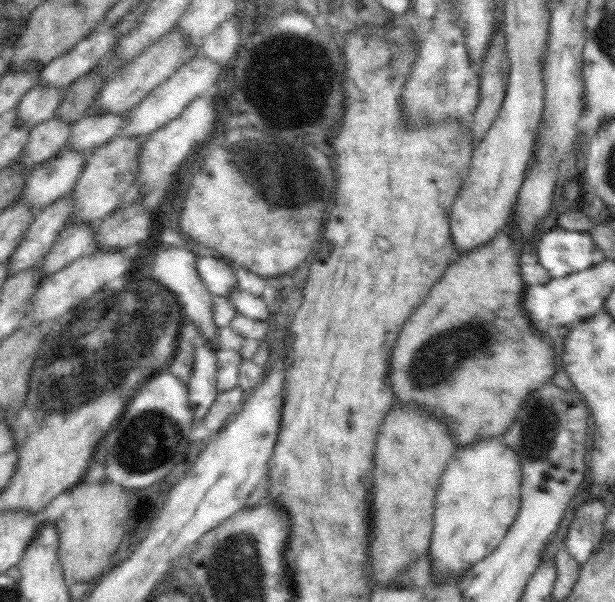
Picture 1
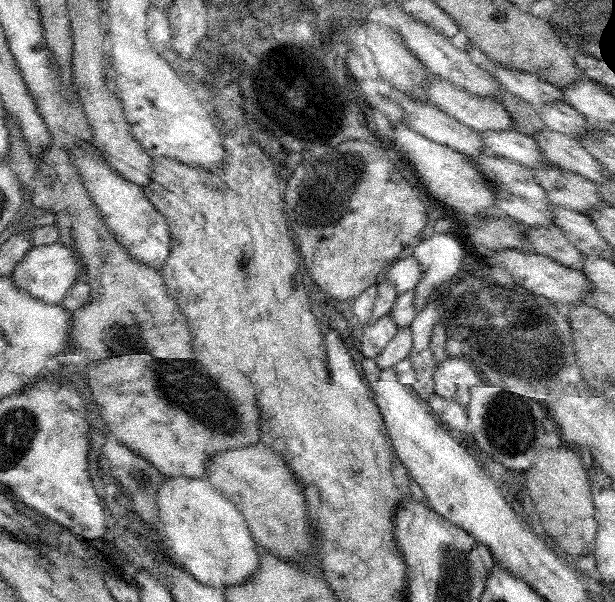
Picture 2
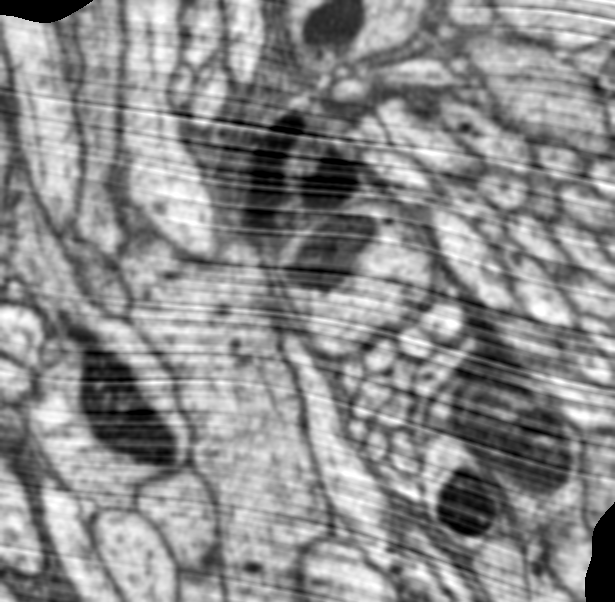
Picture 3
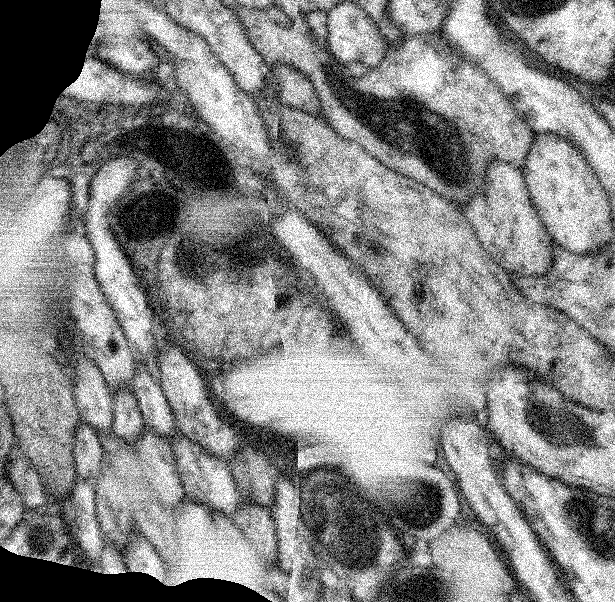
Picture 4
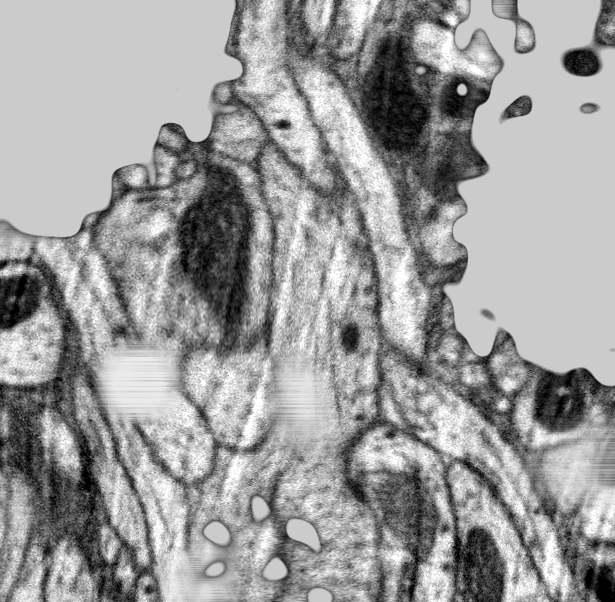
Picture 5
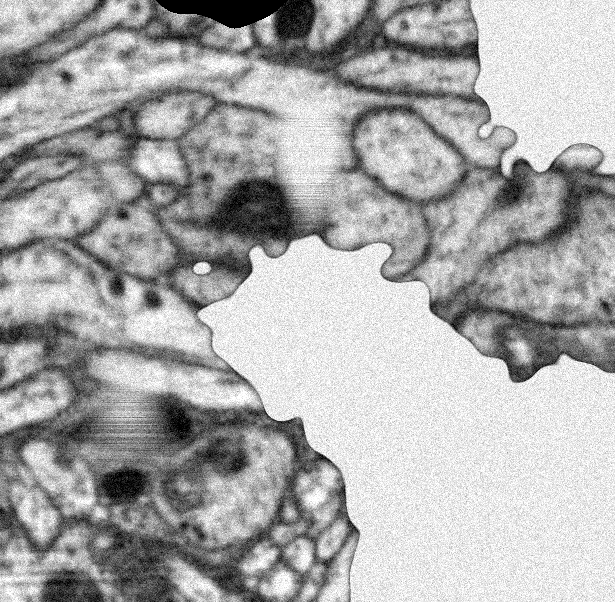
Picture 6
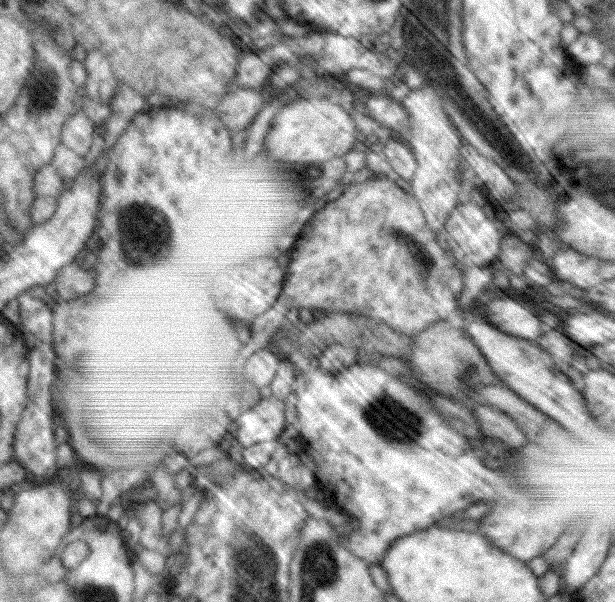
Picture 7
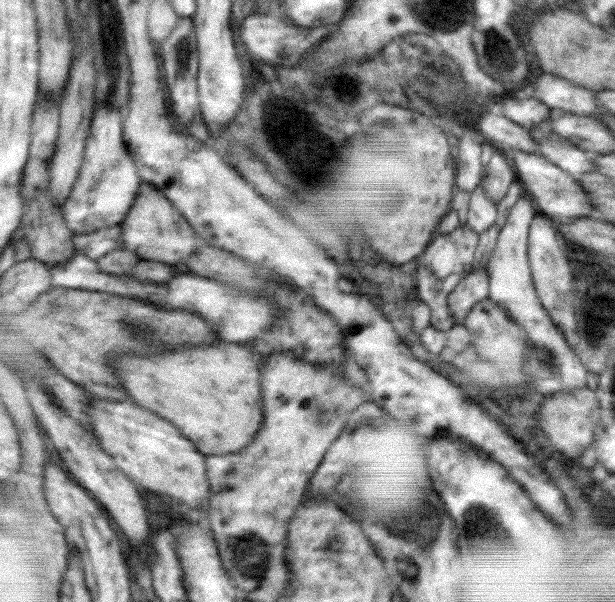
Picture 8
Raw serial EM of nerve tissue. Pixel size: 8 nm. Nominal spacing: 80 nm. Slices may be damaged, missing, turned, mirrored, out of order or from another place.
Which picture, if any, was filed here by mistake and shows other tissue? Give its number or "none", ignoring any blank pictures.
7

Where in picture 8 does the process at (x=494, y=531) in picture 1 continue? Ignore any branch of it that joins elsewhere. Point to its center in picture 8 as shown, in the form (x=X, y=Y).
(x=150, y=451)

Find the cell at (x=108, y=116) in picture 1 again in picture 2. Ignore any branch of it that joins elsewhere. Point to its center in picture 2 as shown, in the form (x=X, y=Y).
(x=518, y=147)

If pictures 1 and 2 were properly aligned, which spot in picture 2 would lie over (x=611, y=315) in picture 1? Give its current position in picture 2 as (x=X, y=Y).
(x=38, y=363)

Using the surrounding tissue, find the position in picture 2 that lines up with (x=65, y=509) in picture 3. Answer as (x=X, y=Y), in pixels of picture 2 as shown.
(x=115, y=469)

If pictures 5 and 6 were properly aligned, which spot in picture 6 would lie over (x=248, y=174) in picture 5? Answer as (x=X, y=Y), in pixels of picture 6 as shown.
(x=181, y=250)

